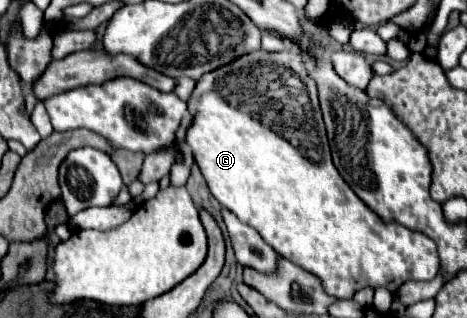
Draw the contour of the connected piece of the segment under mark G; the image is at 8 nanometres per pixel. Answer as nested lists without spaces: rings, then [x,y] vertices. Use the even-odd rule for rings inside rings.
[[[252,52],[208,72],[192,92],[188,112],[194,120],[188,128],[186,144],[192,148],[214,198],[242,222],[256,228],[280,256],[318,276],[328,296],[350,300],[366,286],[384,286],[396,294],[396,288],[408,280],[432,280],[438,274],[436,242],[398,222],[378,218],[332,164],[314,80],[292,52]]]

